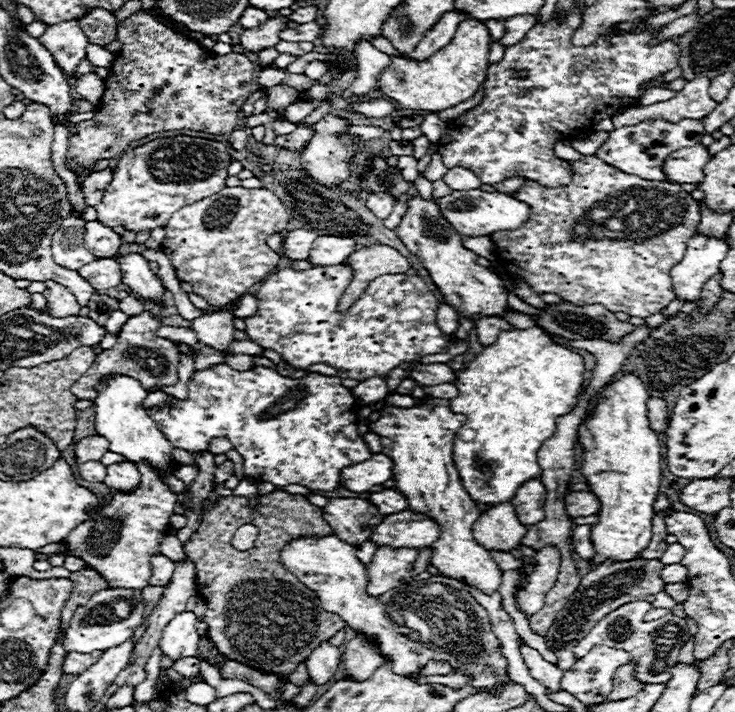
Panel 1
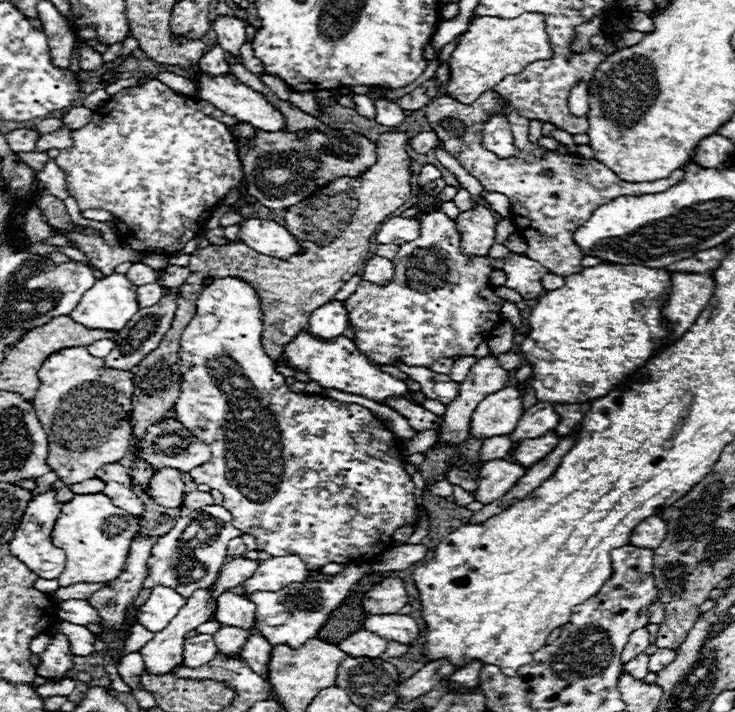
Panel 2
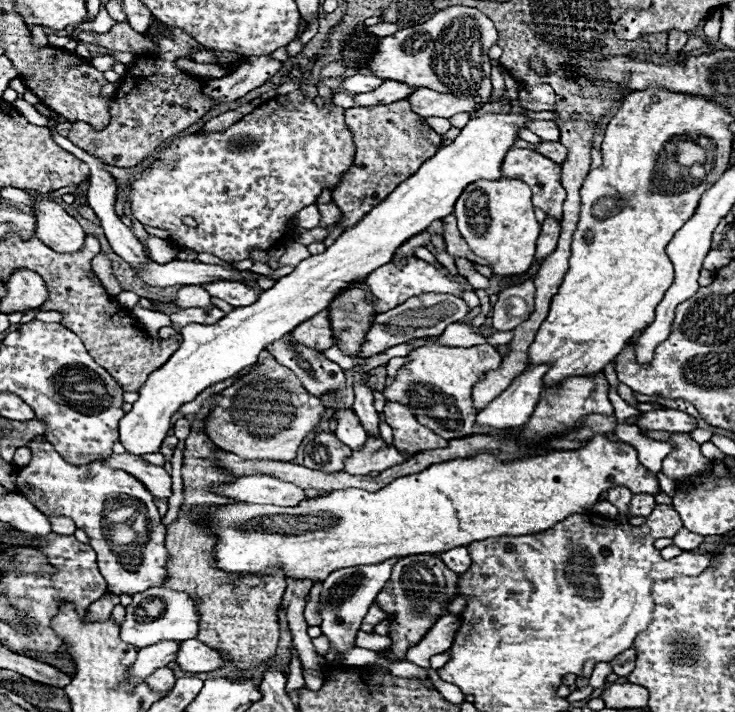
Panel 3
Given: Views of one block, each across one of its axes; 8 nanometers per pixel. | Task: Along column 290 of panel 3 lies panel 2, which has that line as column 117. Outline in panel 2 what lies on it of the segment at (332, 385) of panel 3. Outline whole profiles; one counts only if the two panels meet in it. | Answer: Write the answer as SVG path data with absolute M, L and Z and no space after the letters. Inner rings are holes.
M168 294L164 296L156 306L150 306L150 308L140 308L132 320L128 322L128 326L124 326L124 330L118 332L118 338L114 338L116 346L114 350L104 358L104 364L108 368L114 368L114 370L132 370L134 366L138 366L138 362L150 354L154 348L158 348L160 340L164 338L164 334L170 330L170 324L172 324L172 318L174 318L174 312L176 312L176 298L178 294Z

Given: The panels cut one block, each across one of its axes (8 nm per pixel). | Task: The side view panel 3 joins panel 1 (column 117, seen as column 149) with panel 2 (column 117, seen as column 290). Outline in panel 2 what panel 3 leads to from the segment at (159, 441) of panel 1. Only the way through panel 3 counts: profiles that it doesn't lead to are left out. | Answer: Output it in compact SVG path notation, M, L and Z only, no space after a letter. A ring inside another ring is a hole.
M110 274L102 276L100 280L94 282L94 286L84 294L76 310L72 310L72 320L84 324L86 328L98 328L98 330L112 330L118 332L122 330L128 320L138 312L138 302L136 302L136 286L126 278L126 274Z

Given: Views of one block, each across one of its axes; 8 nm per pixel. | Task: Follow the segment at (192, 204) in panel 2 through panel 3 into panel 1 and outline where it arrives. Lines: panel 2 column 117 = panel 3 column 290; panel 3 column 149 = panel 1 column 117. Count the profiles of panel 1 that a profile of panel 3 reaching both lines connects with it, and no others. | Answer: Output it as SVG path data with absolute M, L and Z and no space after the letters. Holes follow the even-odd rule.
M192 136L160 138L132 148L120 158L108 190L100 204L94 206L98 220L110 228L122 224L134 232L166 226L178 208L212 196L226 186L230 160L222 142Z

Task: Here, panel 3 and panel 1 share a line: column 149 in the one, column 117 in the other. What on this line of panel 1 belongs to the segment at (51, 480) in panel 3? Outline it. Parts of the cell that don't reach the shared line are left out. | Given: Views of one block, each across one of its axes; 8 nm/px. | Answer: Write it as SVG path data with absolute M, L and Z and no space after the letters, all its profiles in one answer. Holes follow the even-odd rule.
M138 462L136 464L140 470L140 486L136 486L136 490L132 490L132 494L124 494L124 496L112 496L110 502L100 504L100 510L96 510L96 518L90 518L88 522L82 522L80 526L76 526L76 530L72 530L72 534L68 534L68 538L64 542L60 542L64 548L60 550L62 556L78 556L86 562L86 566L92 566L92 570L96 570L106 582L108 588L130 588L130 590L144 590L150 584L150 558L160 554L160 542L168 532L168 520L174 514L174 504L178 502L176 494L170 492L170 488L162 482L162 476L146 462Z

